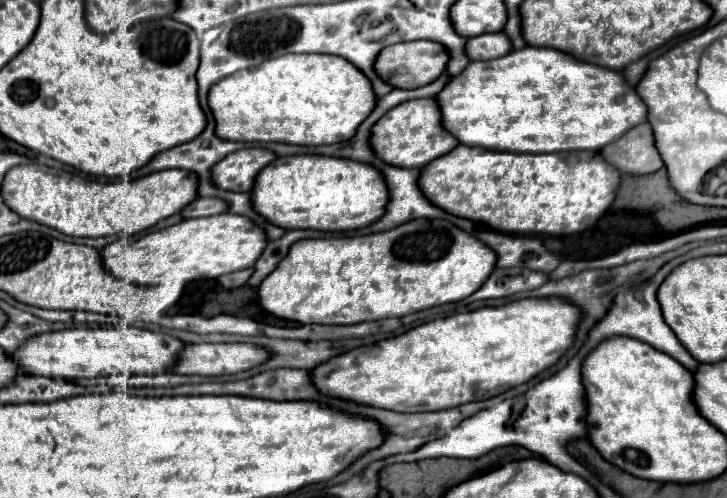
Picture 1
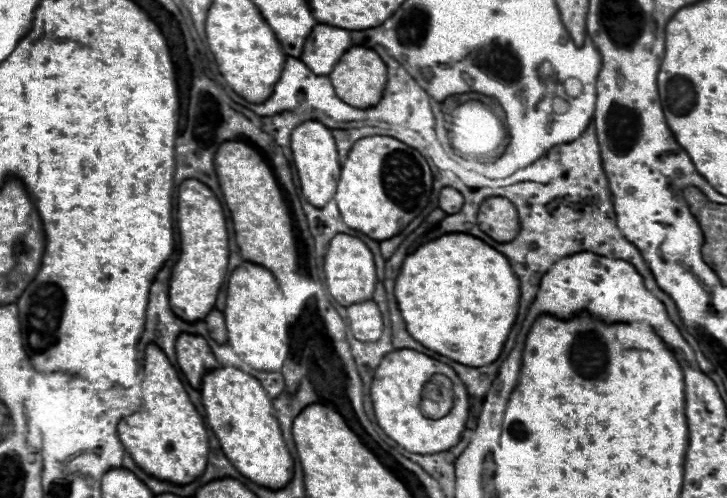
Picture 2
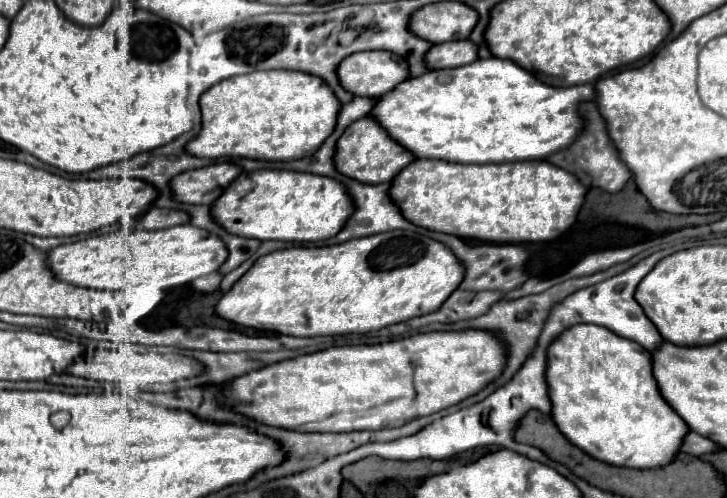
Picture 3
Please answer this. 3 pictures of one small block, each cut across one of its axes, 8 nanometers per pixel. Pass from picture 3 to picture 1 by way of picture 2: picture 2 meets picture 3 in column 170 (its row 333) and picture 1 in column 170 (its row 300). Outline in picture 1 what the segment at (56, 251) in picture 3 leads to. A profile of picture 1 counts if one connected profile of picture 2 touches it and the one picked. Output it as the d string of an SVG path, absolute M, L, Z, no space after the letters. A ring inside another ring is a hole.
M230 212L182 220L170 228L150 232L140 240L128 244L126 248L114 248L114 242L100 248L102 266L120 280L136 286L162 286L162 284L182 284L204 278L218 278L236 270L254 266L258 256L266 248L266 234L252 224L246 216L236 216Z

